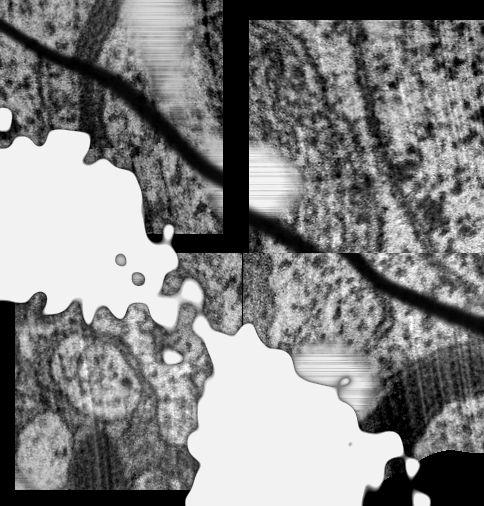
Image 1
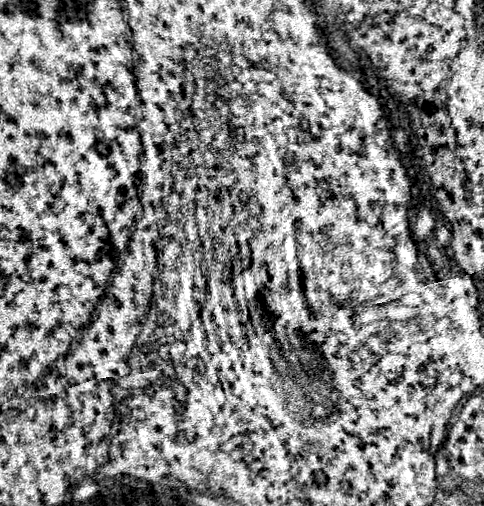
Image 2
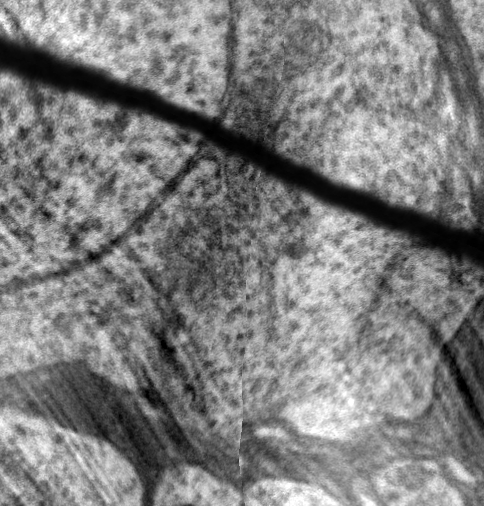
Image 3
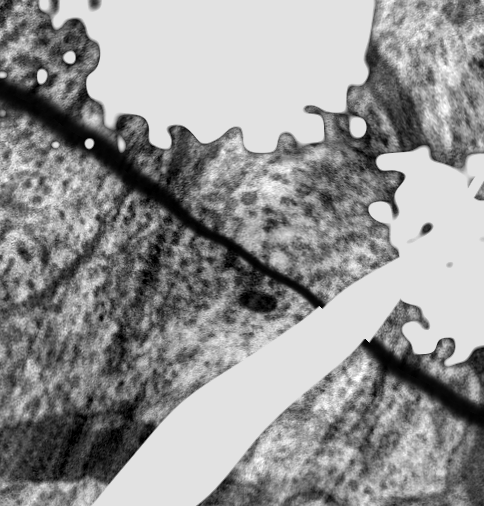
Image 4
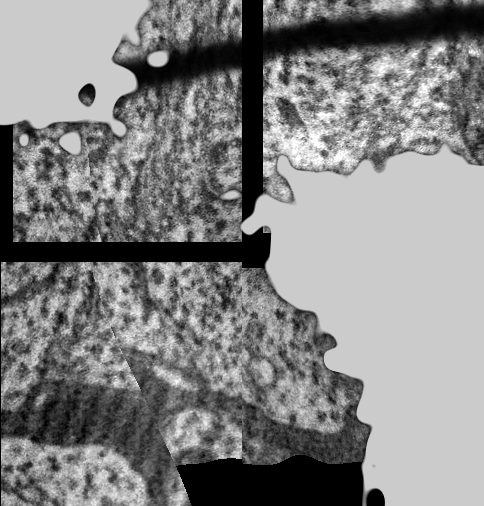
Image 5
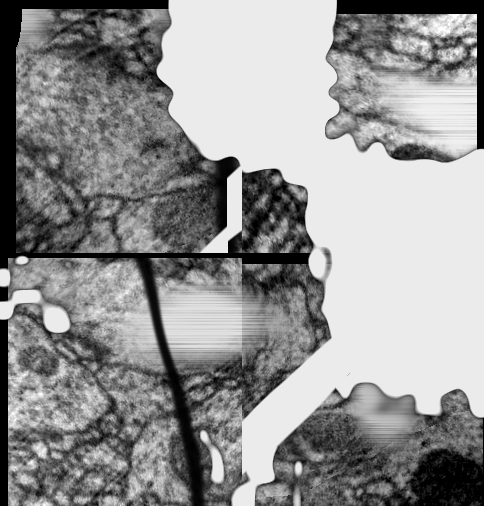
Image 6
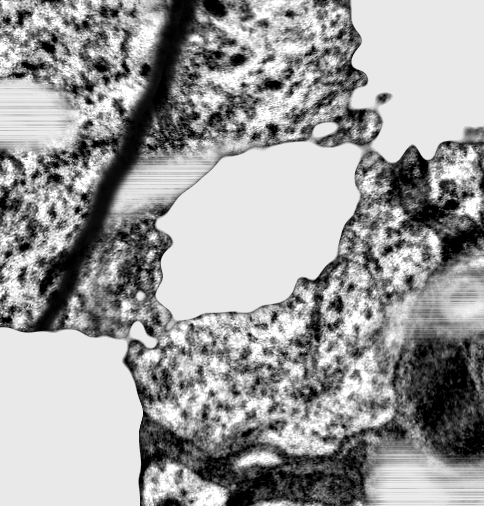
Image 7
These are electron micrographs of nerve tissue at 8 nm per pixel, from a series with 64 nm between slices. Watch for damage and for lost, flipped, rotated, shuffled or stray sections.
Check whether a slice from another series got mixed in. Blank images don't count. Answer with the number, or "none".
6

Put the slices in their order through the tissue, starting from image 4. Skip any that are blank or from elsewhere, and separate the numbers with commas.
4, 7, 3, 5, 1, 2

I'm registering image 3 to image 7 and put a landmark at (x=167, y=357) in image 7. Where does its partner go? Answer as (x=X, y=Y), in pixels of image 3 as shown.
(x=207, y=371)

